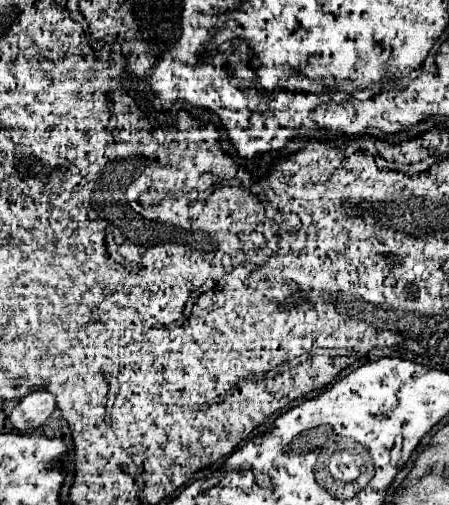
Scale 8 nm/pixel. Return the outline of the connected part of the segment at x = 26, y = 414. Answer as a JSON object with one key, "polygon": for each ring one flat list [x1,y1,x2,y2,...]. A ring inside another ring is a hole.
{"polygon":[[46,390,27,394,11,412,9,420,17,432,29,434,45,424,45,420,55,410,55,398]]}

